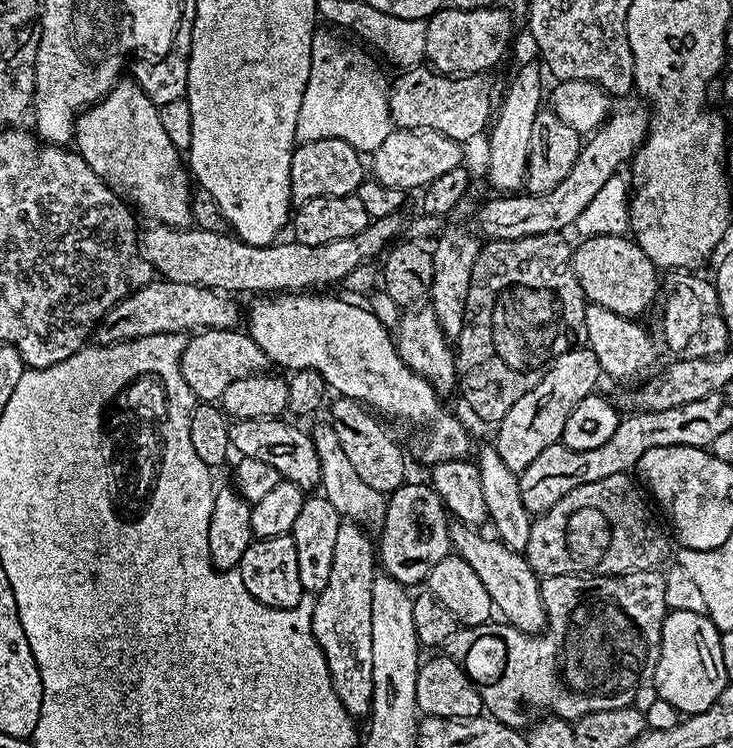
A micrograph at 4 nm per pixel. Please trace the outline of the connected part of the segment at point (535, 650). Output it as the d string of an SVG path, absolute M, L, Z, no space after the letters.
M660 570L651 572L631 572L621 576L593 576L591 574L577 574L574 576L546 576L541 579L540 593L542 594L544 608L547 610L548 622L542 634L529 634L519 632L514 625L510 624L510 662L500 678L480 680L476 689L480 691L480 697L484 703L483 711L491 719L502 722L506 726L517 730L524 730L533 723L532 708L540 714L551 714L553 717L575 722L582 719L586 714L595 712L613 712L619 708L627 708L633 703L632 700L644 688L644 683L651 681L656 674L658 658L660 657L660 643L662 642L662 626L664 617L670 609L666 604L666 580L665 573Z

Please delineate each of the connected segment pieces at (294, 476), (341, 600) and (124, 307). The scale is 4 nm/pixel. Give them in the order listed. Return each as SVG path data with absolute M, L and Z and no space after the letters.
M250 418L235 421L230 427L232 447L241 457L261 459L274 466L286 480L292 480L300 488L311 488L321 483L320 459L311 435L307 431L287 424L284 418Z
M342 522L334 542L334 566L330 566L330 582L316 596L312 629L328 662L330 676L342 706L354 718L367 717L372 711L372 655L370 654L370 602L374 598L374 582L378 575L378 548L361 525Z
M153 278L142 290L130 294L118 302L100 319L96 325L94 340L97 345L117 344L123 340L137 340L142 336L153 336L166 332L185 333L188 330L205 328L235 329L241 323L242 308L236 305L237 297L230 292L220 292L217 288L203 288L197 284L174 282L163 278Z

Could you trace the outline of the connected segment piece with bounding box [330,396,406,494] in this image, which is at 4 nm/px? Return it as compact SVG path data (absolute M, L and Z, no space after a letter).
M348 396L333 399L330 423L334 434L338 434L340 448L346 450L346 458L354 466L358 478L374 490L391 494L399 490L406 482L404 476L404 452L396 445L396 440L371 416L373 413L361 401L351 400Z

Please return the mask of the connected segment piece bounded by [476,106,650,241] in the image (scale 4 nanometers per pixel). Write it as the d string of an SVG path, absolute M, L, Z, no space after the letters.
M647 107L624 108L621 112L613 111L608 119L595 132L583 141L574 166L570 166L570 174L554 186L546 194L500 194L497 200L488 200L476 212L476 220L480 223L478 232L485 241L517 240L527 236L546 236L560 234L563 228L571 229L576 219L590 202L594 201L598 190L602 190L612 176L627 165L636 151L644 145L648 136L650 112Z

